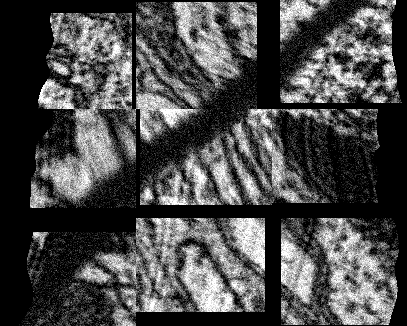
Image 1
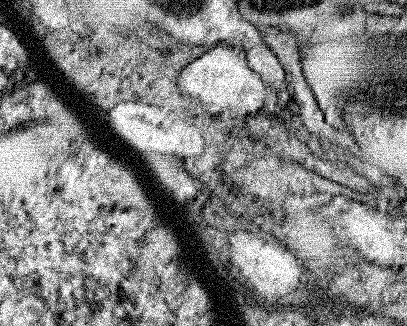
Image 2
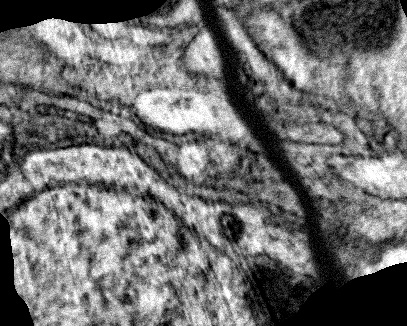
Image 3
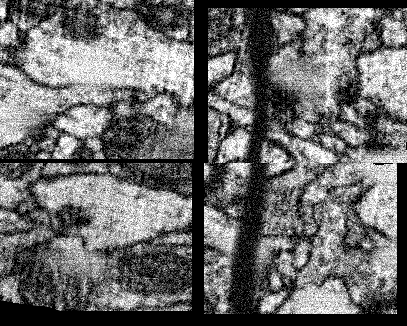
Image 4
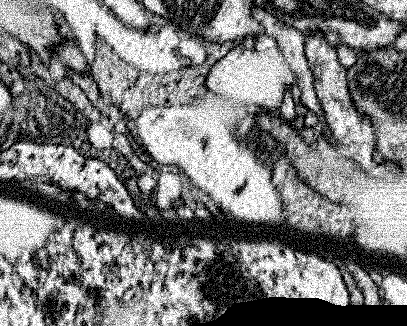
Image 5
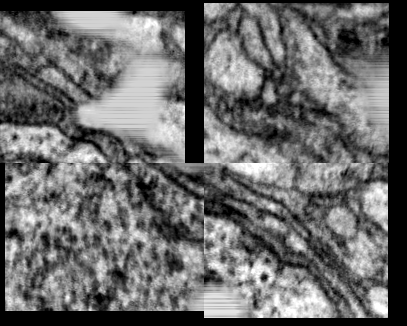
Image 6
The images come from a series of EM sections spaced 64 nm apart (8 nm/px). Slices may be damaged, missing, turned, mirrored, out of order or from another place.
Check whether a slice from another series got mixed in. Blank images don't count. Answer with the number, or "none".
4

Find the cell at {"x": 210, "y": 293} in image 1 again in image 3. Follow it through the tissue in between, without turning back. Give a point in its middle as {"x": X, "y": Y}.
{"x": 398, "y": 176}

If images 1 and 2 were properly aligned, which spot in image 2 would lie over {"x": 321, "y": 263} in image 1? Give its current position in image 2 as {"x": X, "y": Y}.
{"x": 261, "y": 311}

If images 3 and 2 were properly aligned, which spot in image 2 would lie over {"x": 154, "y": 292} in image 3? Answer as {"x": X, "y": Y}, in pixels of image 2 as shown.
{"x": 113, "y": 264}

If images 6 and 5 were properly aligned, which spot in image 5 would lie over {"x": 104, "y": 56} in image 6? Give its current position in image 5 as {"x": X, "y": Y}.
{"x": 117, "y": 72}

